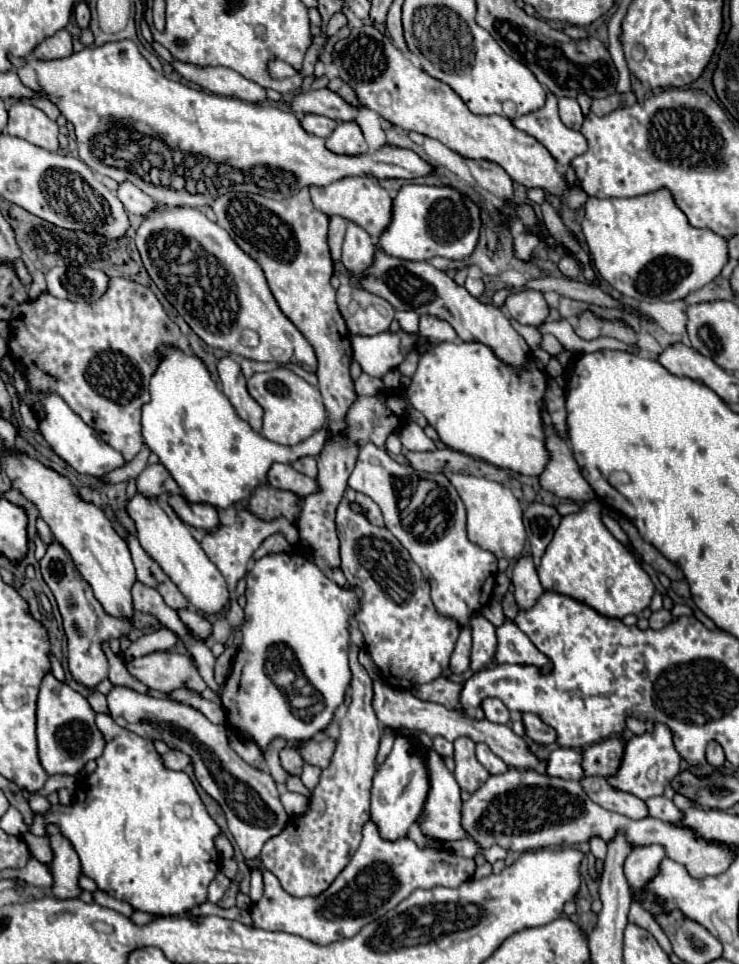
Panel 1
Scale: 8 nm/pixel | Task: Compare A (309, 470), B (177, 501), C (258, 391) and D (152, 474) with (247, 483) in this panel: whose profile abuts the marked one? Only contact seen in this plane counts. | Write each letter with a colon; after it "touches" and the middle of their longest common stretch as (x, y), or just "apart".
A: touches (303, 457)
B: touches (197, 503)
C: touches (291, 445)
D: touches (170, 475)

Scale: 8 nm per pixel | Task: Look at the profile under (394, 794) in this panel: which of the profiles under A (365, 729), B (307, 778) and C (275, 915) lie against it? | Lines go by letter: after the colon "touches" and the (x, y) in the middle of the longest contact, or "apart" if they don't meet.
A: touches (370, 793)
B: apart
C: touches (382, 835)

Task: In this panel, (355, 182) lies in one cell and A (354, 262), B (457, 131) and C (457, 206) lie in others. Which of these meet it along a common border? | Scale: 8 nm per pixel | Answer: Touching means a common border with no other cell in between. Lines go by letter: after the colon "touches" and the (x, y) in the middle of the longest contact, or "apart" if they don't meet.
A: touches (361, 227)
B: apart
C: touches (390, 220)

